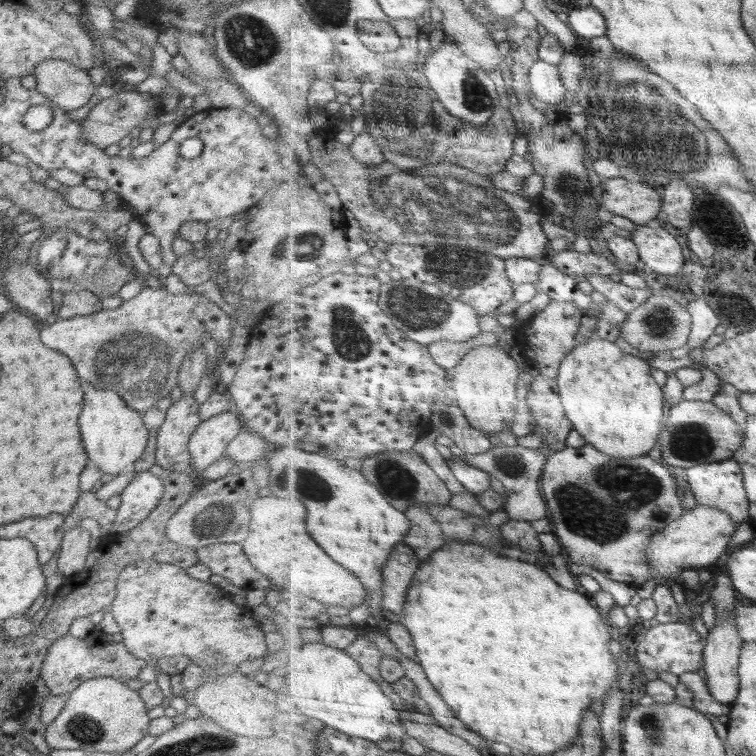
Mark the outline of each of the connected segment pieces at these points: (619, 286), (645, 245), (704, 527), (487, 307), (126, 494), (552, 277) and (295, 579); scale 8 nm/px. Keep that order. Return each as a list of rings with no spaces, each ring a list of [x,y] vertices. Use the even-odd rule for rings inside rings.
[[[588,273],[587,275],[587,280],[595,290],[604,294],[609,300],[613,300],[629,316],[653,295],[650,290],[630,288],[622,282],[614,282],[608,276],[602,276],[603,274]]]
[[[640,225],[633,239],[639,245],[641,260],[659,275],[676,276],[686,264],[682,246],[674,234],[656,225]]]
[[[697,504],[682,518],[672,522],[664,532],[652,537],[649,561],[666,580],[671,575],[675,581],[680,582],[679,576],[686,569],[711,568],[715,563],[723,562],[728,552],[728,544],[732,542],[737,530],[738,526],[732,520],[732,515],[723,511],[723,508]]]
[[[430,243],[427,245],[392,244],[388,260],[400,268],[404,278],[420,278],[422,282],[436,284],[447,295],[471,304],[482,315],[497,312],[500,306],[515,298],[515,287],[508,276],[507,259],[494,256],[482,249],[454,243]]]
[[[149,471],[138,472],[126,490],[120,494],[120,508],[116,510],[116,521],[111,534],[119,534],[136,528],[160,504],[164,496],[162,478]]]
[[[545,259],[538,285],[556,302],[575,302],[585,313],[588,312],[594,302],[592,296],[580,290],[578,278],[568,275],[556,268],[552,260]]]
[[[266,493],[254,500],[251,504],[251,522],[248,537],[241,543],[245,555],[252,562],[252,566],[262,572],[270,582],[282,586],[284,590],[300,590],[300,595],[310,596],[315,600],[330,606],[340,606],[352,610],[366,600],[367,590],[365,584],[352,570],[344,568],[336,562],[312,536],[306,532],[306,506],[300,500],[279,498]]]

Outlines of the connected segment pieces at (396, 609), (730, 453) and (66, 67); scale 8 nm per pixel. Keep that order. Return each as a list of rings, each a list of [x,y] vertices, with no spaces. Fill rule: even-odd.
[[[402,541],[395,546],[391,559],[383,568],[386,609],[401,616],[408,604],[409,588],[421,565],[419,556],[408,543]]]
[[[684,399],[663,420],[660,446],[663,462],[686,470],[700,464],[733,459],[734,454],[745,442],[745,430],[730,413],[723,411],[714,401],[689,401]]]
[[[44,60],[33,72],[40,94],[66,112],[82,108],[96,93],[90,75],[64,60]]]

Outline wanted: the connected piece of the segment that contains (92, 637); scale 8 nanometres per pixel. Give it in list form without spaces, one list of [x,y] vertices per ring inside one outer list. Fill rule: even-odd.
[[[94,628],[85,638],[75,638],[70,633],[59,636],[48,647],[39,676],[50,694],[56,696],[71,693],[81,682],[94,677],[112,677],[125,683],[130,678],[137,678],[147,663],[128,652],[119,632],[109,634]]]

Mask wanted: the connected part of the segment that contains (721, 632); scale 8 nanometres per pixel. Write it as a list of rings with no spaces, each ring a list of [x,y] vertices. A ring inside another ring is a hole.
[[[737,594],[736,602],[732,612],[727,619],[718,619],[717,625],[708,637],[705,648],[705,671],[707,672],[708,687],[715,699],[725,705],[732,707],[737,701],[741,691],[741,676],[739,668],[741,665],[742,647],[745,640],[737,627],[737,609],[748,606],[751,602],[746,596]]]

